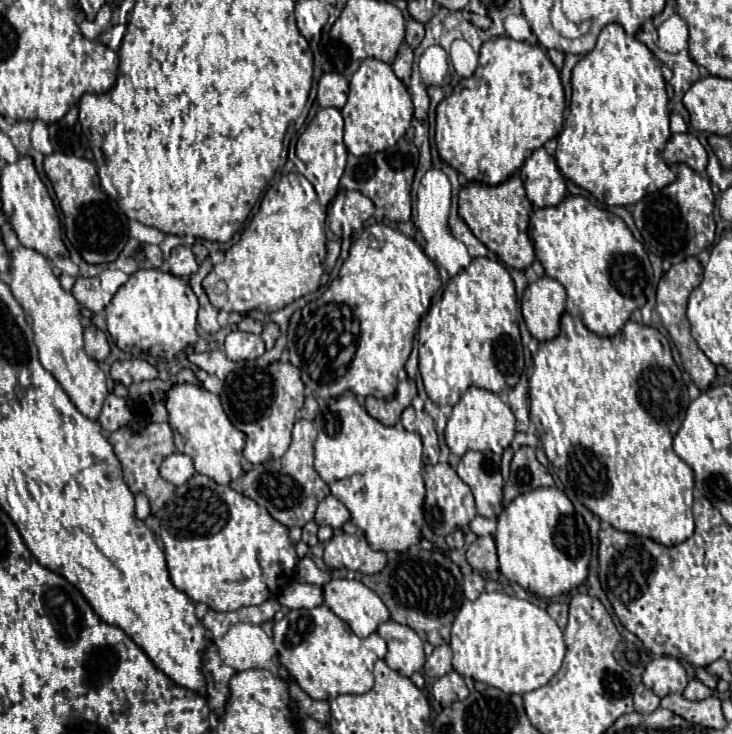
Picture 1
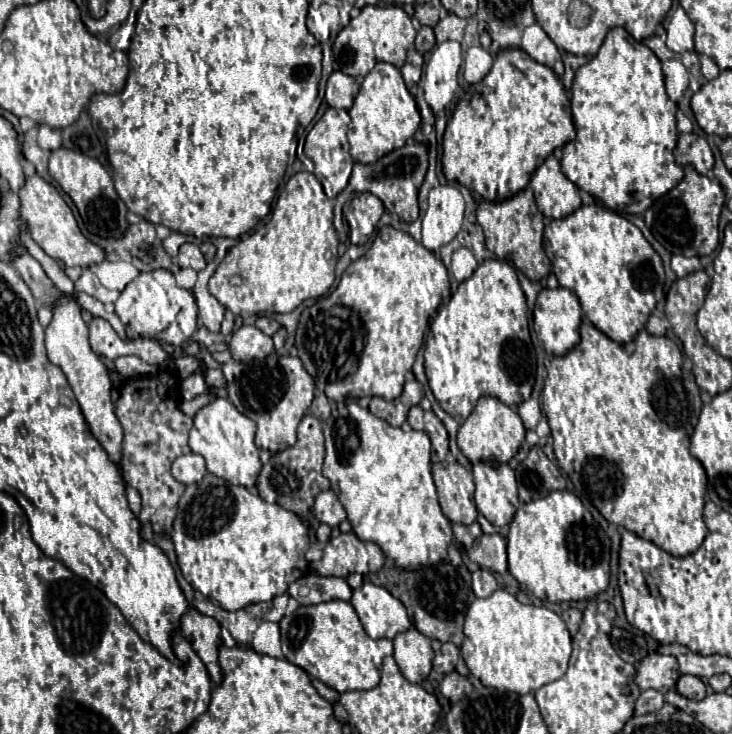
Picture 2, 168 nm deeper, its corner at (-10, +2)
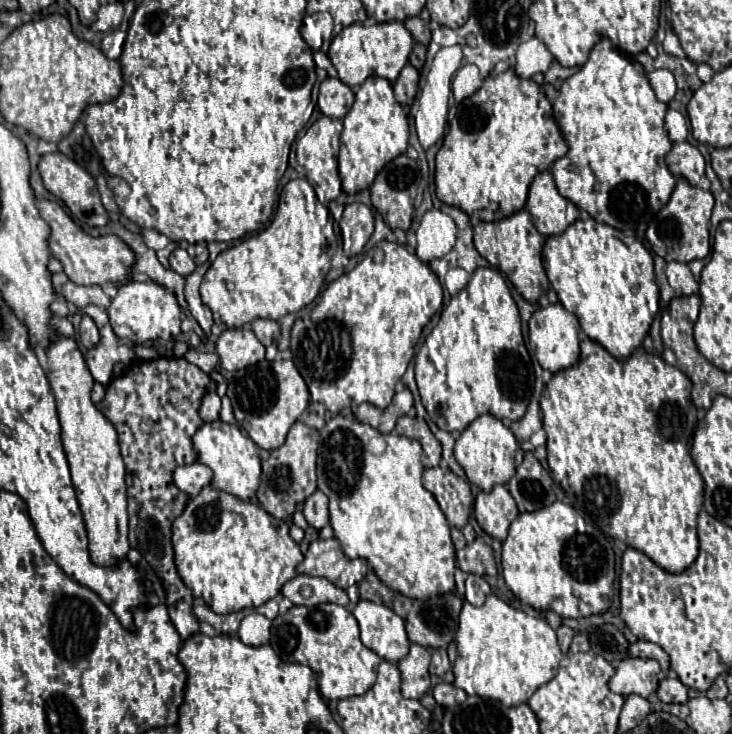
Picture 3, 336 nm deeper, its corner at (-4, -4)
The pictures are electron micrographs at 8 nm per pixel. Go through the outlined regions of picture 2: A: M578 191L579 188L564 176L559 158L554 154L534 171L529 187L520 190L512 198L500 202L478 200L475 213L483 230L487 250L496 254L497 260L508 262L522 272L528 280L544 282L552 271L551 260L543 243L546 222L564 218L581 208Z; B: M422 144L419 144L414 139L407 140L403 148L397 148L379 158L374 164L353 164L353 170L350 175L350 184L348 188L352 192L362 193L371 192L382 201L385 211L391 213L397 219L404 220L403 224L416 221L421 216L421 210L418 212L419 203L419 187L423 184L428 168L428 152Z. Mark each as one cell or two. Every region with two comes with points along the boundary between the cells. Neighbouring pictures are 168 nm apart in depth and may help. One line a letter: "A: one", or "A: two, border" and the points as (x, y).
A: two, border (530, 186), (535, 204), (547, 220)
B: one

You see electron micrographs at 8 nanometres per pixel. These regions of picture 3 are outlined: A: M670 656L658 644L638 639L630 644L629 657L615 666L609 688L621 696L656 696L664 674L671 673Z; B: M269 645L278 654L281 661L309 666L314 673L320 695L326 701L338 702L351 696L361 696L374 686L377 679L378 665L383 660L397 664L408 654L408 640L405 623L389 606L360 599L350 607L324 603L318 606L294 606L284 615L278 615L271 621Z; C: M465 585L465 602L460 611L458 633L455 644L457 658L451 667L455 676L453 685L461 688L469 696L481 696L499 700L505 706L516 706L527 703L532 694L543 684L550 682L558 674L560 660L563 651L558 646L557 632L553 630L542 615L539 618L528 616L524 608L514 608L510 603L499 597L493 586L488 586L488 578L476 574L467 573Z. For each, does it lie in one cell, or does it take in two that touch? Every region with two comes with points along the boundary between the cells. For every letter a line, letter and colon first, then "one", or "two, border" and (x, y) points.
A: two, border (629, 657), (654, 658), (659, 663), (662, 675)
B: two, border (350, 607), (351, 613), (358, 624), (360, 640), (383, 658)
C: two, border (493, 591), (480, 605), (474, 605), (467, 600), (465, 601)

